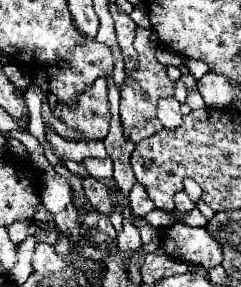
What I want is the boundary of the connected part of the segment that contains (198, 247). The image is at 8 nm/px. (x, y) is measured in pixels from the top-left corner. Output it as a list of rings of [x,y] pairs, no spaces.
[[[173,223],[167,229],[161,229],[161,241],[169,257],[191,265],[217,267],[223,259],[219,243],[203,227]]]

